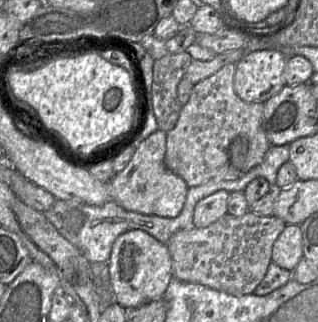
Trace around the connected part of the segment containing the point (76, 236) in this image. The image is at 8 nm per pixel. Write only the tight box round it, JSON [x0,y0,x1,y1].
[44,145,289,263]

